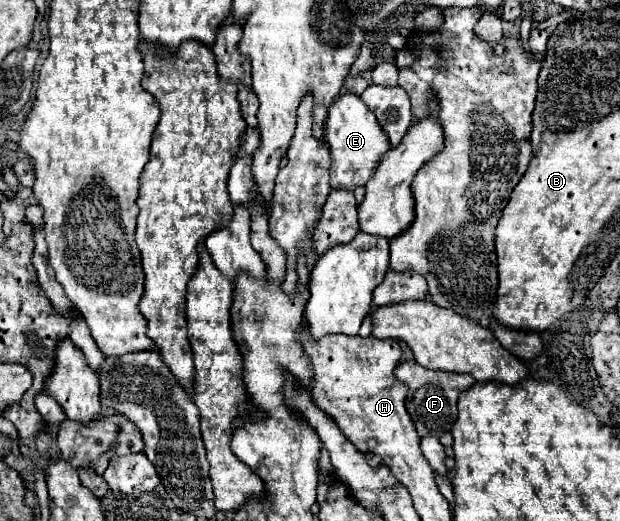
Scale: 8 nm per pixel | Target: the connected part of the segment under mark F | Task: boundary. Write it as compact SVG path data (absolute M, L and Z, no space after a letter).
M407 360L401 362L395 368L395 376L407 384L409 392L407 392L407 412L411 416L411 420L415 422L415 428L419 432L419 436L441 436L443 432L449 432L453 422L457 420L457 398L463 390L471 388L471 384L475 384L473 376L467 374L449 374L449 372L433 372L427 370L423 366L419 366L415 360Z

